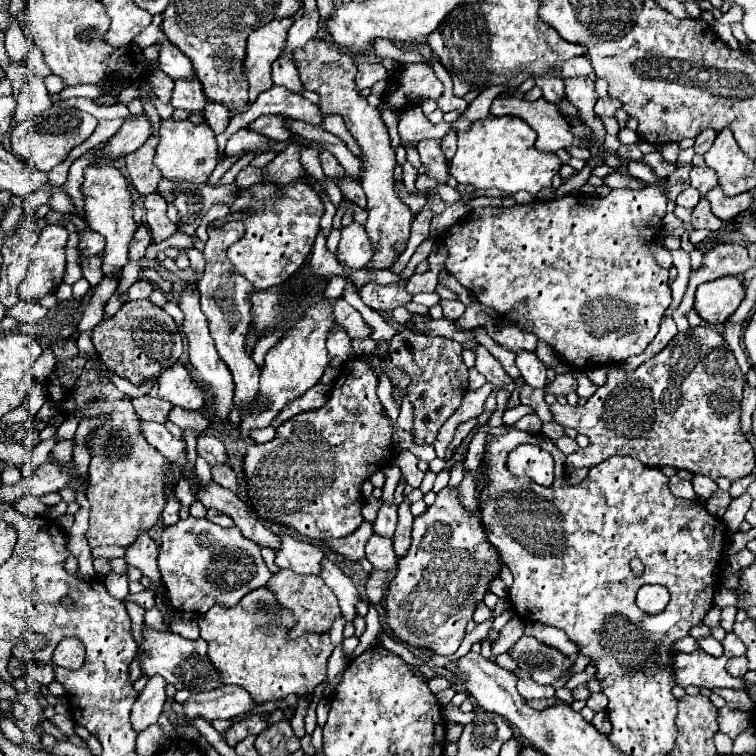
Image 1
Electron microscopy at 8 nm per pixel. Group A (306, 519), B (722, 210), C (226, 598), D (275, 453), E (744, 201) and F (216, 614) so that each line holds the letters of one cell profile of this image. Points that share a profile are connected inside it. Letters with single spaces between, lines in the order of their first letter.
A D
B E
C
F

